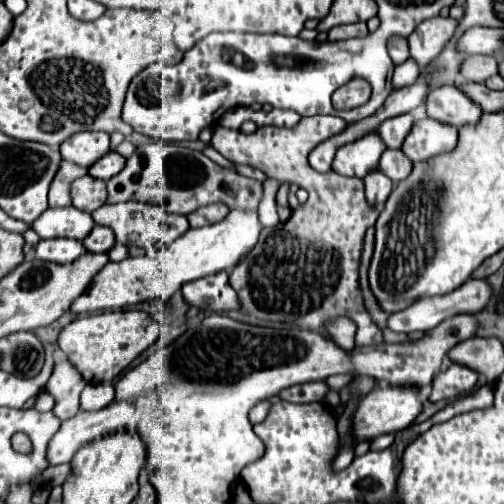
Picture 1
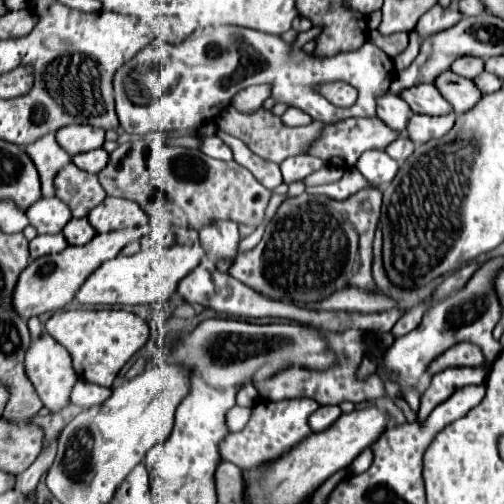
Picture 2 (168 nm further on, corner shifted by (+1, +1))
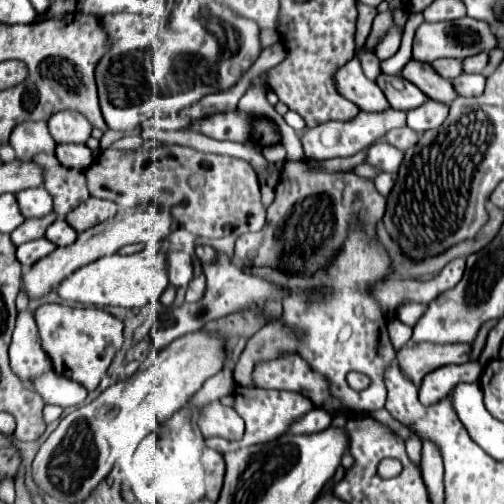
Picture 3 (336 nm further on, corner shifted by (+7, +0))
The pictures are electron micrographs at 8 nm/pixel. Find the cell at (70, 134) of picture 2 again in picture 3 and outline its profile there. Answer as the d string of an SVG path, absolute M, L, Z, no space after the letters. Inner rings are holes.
M64 110L56 112L56 116L50 116L48 128L58 144L70 144L70 142L84 144L90 138L92 124L84 116L80 116L80 112Z

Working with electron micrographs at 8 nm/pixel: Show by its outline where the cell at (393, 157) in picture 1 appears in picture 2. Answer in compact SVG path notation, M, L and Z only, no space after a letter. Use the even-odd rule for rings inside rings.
M400 135L394 143L390 143L390 147L386 147L386 153L402 165L414 153L414 143L406 135Z

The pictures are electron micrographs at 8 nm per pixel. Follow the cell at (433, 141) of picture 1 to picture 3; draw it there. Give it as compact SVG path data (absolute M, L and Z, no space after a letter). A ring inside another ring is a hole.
M428 98L428 104L422 104L420 108L414 108L412 112L408 112L408 126L422 134L430 128L442 126L446 116L448 116L448 104L440 104Z

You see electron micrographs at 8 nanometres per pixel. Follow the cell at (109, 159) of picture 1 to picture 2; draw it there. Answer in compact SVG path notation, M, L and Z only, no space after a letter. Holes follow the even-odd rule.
M94 149L90 153L80 153L72 157L72 163L88 173L102 171L102 167L106 167L106 161L108 161L108 153L104 149Z

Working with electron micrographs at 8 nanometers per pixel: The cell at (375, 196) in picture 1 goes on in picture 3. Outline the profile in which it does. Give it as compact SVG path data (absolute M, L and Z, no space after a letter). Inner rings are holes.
M376 142L368 152L368 164L380 166L384 172L396 172L400 168L400 160L404 160L404 152L392 148L388 142Z

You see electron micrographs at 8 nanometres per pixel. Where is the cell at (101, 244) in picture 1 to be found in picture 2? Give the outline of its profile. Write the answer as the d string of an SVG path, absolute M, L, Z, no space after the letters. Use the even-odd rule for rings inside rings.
M86 217L70 219L70 223L64 227L64 237L68 245L86 245L90 239L94 239L94 235L96 231Z

